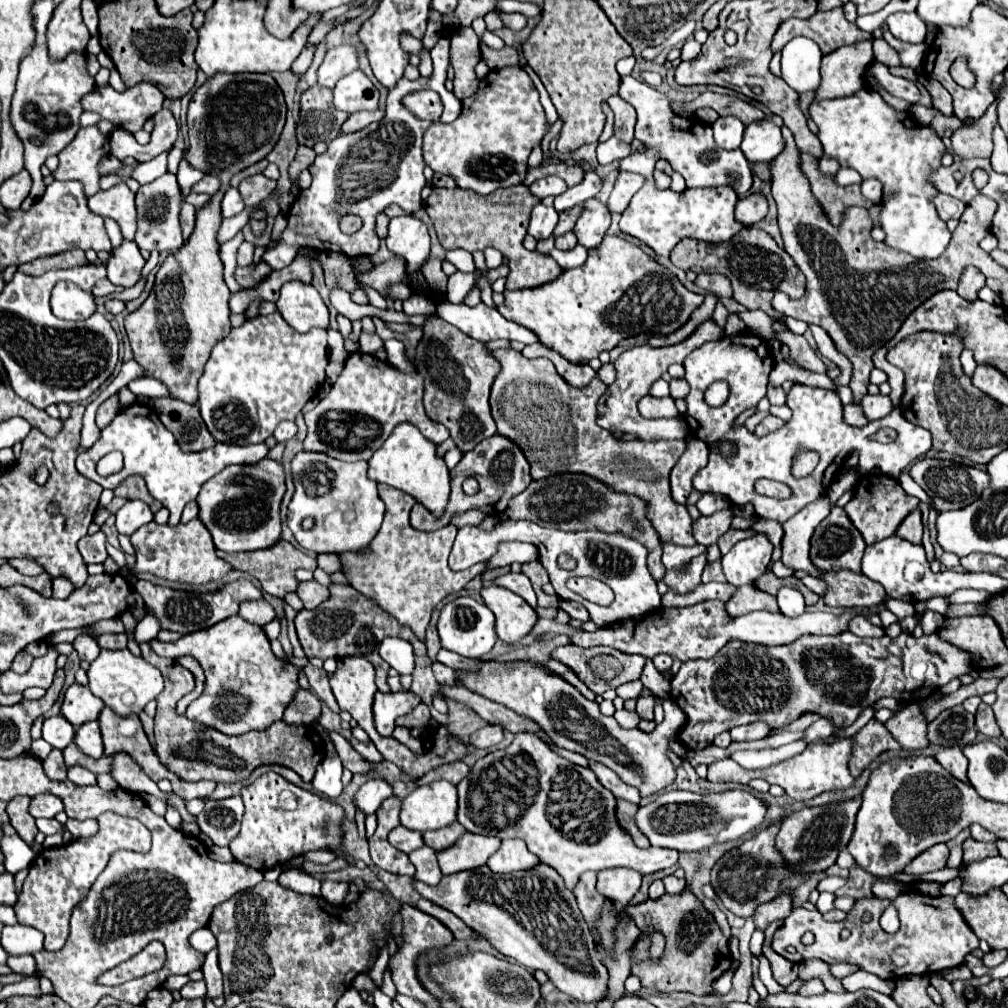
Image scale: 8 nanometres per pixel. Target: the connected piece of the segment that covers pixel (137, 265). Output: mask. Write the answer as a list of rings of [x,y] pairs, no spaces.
[[[124,240],[120,248],[112,250],[112,258],[106,264],[108,280],[122,288],[132,288],[140,280],[144,264],[146,260],[142,258],[138,246],[134,242]]]

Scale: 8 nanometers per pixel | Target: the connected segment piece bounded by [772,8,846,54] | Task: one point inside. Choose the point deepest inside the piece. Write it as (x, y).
(824, 28)

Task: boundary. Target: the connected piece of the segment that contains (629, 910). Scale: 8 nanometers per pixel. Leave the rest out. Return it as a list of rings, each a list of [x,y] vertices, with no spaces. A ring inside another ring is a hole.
[[[688,890],[682,894],[664,894],[660,900],[646,900],[638,906],[626,906],[622,912],[632,916],[634,924],[644,932],[660,932],[666,938],[664,956],[660,960],[652,960],[648,956],[648,948],[636,948],[636,974],[642,980],[644,988],[652,988],[658,992],[690,992],[696,996],[716,994],[712,990],[712,982],[720,978],[732,964],[728,938],[718,928],[714,916],[704,908],[704,904]],[[688,920],[688,930],[686,930]]]

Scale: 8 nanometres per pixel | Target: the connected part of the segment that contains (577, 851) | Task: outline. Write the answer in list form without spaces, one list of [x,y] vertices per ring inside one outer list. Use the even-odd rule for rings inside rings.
[[[516,734],[514,742],[504,748],[486,754],[480,758],[470,774],[458,784],[458,822],[472,834],[482,834],[482,836],[496,836],[500,840],[504,838],[520,838],[526,842],[528,850],[540,858],[542,864],[552,866],[566,882],[566,886],[572,890],[578,882],[578,876],[582,872],[594,870],[606,870],[606,868],[632,868],[642,874],[658,872],[664,868],[672,868],[678,862],[678,852],[676,850],[664,850],[664,848],[636,848],[632,838],[618,826],[616,822],[616,798],[612,796],[610,790],[606,790],[596,774],[590,768],[576,766],[556,752],[548,748],[536,734]],[[562,780],[562,798],[552,796],[554,792],[554,782]],[[484,792],[490,794],[490,802],[482,804]]]

